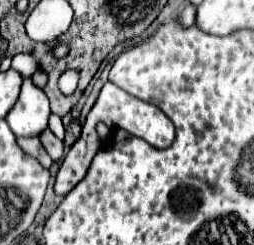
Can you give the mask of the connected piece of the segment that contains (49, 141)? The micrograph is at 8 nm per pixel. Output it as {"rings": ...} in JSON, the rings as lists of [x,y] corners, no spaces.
{"rings":[[[47,128],[41,136],[41,144],[43,144],[43,148],[47,150],[47,154],[57,162],[57,160],[61,160],[63,158],[63,142]]]}

